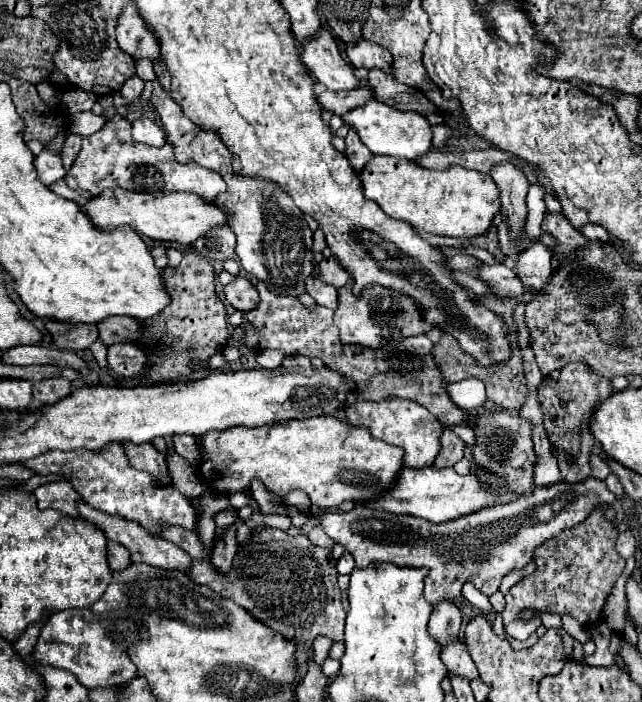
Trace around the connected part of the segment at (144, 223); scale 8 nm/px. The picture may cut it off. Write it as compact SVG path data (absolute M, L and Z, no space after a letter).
M112 188L102 192L96 198L90 198L80 210L92 220L98 230L112 232L114 228L126 224L134 232L164 242L178 242L184 246L194 244L200 236L204 236L212 226L226 222L226 212L216 204L206 204L200 196L190 192L172 192L172 194L144 194L144 192L130 192L122 188Z

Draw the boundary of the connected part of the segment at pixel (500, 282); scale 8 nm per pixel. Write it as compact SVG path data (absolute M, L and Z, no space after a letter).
M482 264L476 278L488 284L492 294L496 296L522 298L524 292L528 290L508 264Z

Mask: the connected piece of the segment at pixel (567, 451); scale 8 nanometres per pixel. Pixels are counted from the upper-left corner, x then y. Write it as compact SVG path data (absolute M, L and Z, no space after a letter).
M570 362L562 368L558 380L546 376L538 386L538 404L544 412L542 426L546 430L552 448L558 452L558 468L562 472L564 482L580 482L590 476L590 452L594 446L594 438L588 430L588 420L602 400L612 394L610 380L604 376L596 376L588 366Z

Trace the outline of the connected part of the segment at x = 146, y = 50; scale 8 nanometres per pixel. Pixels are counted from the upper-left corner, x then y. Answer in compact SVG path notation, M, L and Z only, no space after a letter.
M130 2L120 16L120 24L116 28L116 40L118 40L118 46L122 48L122 52L134 56L136 60L138 58L146 58L150 62L160 60L158 40L156 40L156 36L152 36L148 32L144 20L136 12L134 2Z

